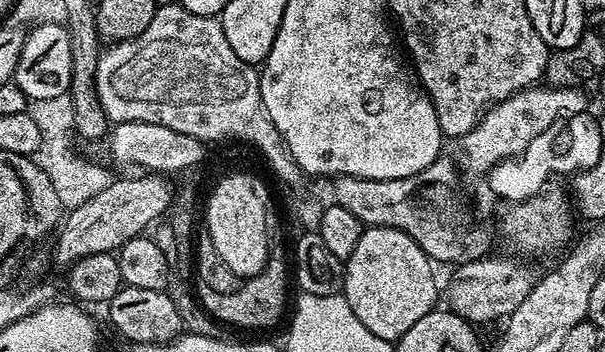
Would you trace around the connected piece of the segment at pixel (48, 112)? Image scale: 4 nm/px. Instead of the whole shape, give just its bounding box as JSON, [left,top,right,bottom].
[27,92,116,210]

